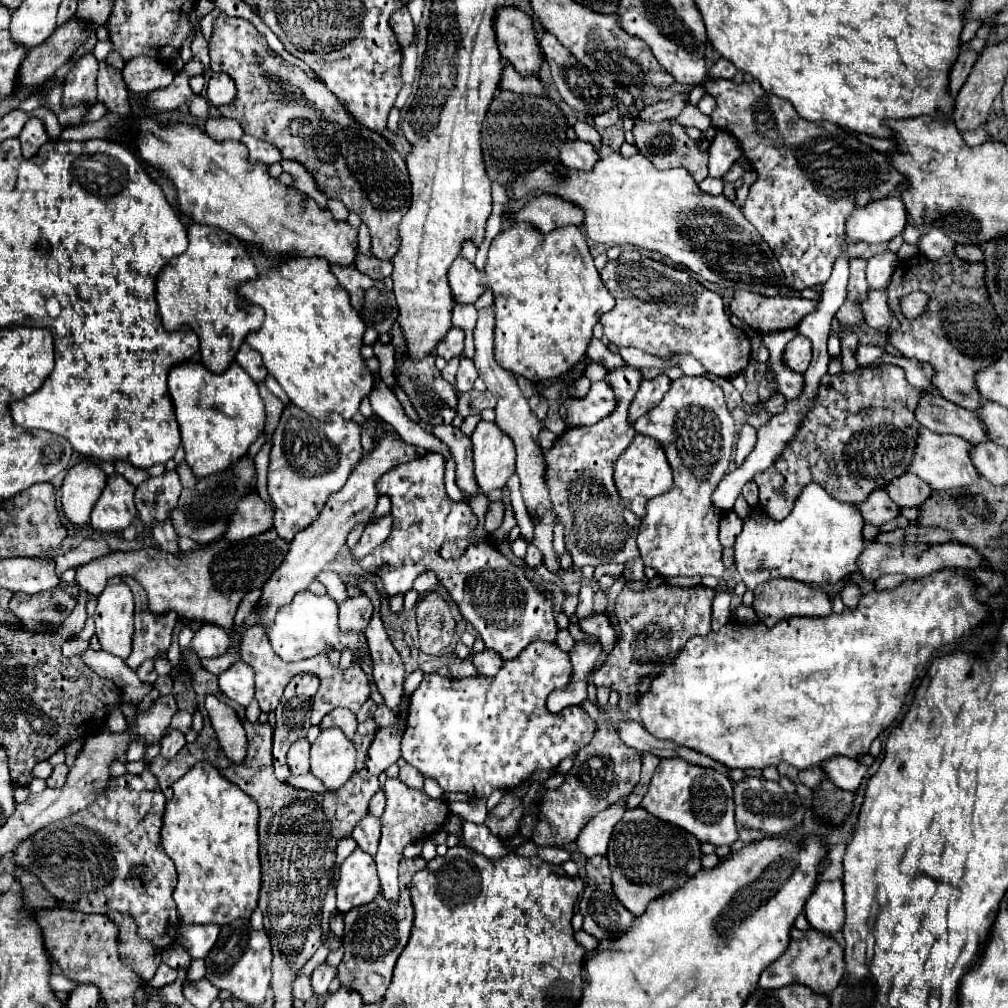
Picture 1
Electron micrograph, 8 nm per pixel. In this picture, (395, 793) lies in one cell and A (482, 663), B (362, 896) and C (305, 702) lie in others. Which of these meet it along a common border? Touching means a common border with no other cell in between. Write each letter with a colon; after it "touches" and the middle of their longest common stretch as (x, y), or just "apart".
A: apart
B: touches (377, 874)
C: apart

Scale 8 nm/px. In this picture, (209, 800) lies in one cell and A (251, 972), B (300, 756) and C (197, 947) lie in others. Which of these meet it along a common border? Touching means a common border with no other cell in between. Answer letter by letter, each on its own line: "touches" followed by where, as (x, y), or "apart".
A: touches (235, 920)
B: apart
C: touches (201, 923)

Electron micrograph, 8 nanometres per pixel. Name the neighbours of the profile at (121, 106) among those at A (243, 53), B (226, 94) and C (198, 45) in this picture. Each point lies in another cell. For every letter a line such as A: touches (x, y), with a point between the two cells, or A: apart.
A: apart
B: apart
C: apart

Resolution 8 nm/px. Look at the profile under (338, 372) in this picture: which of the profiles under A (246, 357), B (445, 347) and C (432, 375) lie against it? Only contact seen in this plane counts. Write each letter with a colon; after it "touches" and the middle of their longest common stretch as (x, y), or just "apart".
A: touches (258, 352)
B: apart
C: apart

